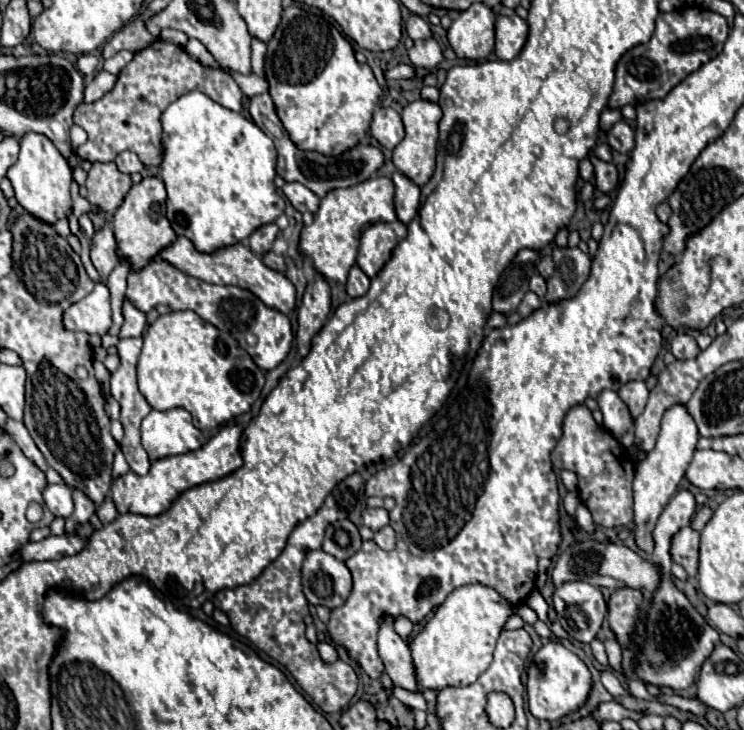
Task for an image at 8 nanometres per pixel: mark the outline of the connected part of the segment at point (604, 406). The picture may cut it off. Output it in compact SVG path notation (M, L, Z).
M602 391L596 401L602 411L604 429L608 429L616 439L620 439L626 433L626 429L632 427L626 405L620 401L618 393L614 393L614 391Z

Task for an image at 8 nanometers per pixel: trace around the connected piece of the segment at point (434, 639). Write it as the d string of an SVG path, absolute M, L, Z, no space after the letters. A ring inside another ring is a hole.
M466 585L454 589L436 609L434 617L428 619L424 629L408 641L420 691L442 691L444 687L472 685L490 665L502 625L514 609L514 605L506 605L506 601L502 601L494 589L486 589L484 585Z

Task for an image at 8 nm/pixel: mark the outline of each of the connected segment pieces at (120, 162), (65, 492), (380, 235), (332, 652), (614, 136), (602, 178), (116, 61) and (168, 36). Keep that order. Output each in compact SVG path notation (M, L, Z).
M124 151L124 153L120 153L120 155L116 157L114 163L118 165L118 169L120 169L122 173L128 173L128 175L132 175L132 173L140 173L140 171L144 169L144 165L140 163L140 159L138 159L132 151Z
M48 483L44 489L44 501L48 505L48 509L56 515L56 517L70 517L74 511L74 503L72 503L72 491L66 483Z
M380 221L370 225L360 237L356 263L368 277L374 277L382 269L382 265L390 259L392 249L404 237L406 237L406 225L402 221L392 221L392 223Z
M325 641L317 643L317 649L322 660L326 663L333 663L338 659L338 653L336 648Z
M618 121L610 131L606 131L606 143L618 153L630 153L634 147L634 131L626 121Z
M592 153L588 155L592 165L594 165L594 177L596 177L596 187L602 193L610 193L618 185L618 169L612 163L604 163L596 159Z
M120 51L120 53L116 53L112 59L106 59L106 61L104 61L104 69L110 71L110 73L114 73L114 75L118 75L118 73L122 71L122 67L124 67L126 63L130 63L132 59L134 59L134 53L132 53L132 51Z
M162 29L162 31L160 31L160 39L162 39L162 41L168 41L168 43L174 43L174 45L178 45L178 47L186 47L186 43L188 43L186 33L176 31L176 29Z

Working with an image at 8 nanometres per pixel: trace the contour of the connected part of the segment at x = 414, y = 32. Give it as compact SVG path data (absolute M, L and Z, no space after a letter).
M410 15L410 17L408 17L408 21L406 21L406 31L408 31L408 35L410 35L412 39L426 39L426 37L432 35L432 33L430 33L430 25L428 25L422 17L418 17L418 15Z

